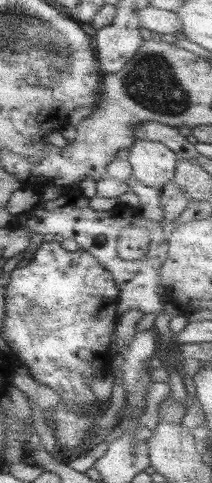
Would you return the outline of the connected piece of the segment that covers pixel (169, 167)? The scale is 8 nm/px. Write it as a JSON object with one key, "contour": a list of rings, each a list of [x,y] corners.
{"contour":[[[133,139],[127,160],[131,163],[131,176],[136,181],[161,189],[175,176],[179,159],[162,143]]]}

